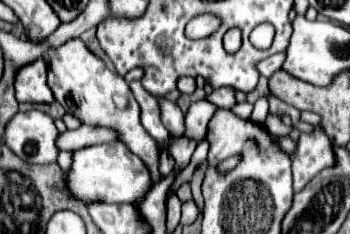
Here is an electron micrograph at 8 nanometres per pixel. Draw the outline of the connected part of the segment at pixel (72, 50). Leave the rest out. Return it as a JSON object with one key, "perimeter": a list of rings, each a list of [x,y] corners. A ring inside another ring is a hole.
{"perimeter":[[[70,39],[62,47],[50,49],[44,55],[44,61],[48,63],[48,85],[56,97],[58,103],[66,109],[66,113],[78,117],[84,125],[96,125],[116,131],[118,141],[126,143],[126,147],[138,155],[142,161],[146,161],[146,167],[150,167],[150,177],[154,183],[160,181],[158,171],[158,159],[160,159],[160,147],[158,143],[146,133],[146,129],[140,123],[138,115],[138,103],[118,73],[110,71],[102,59],[98,59],[80,39]]]}

